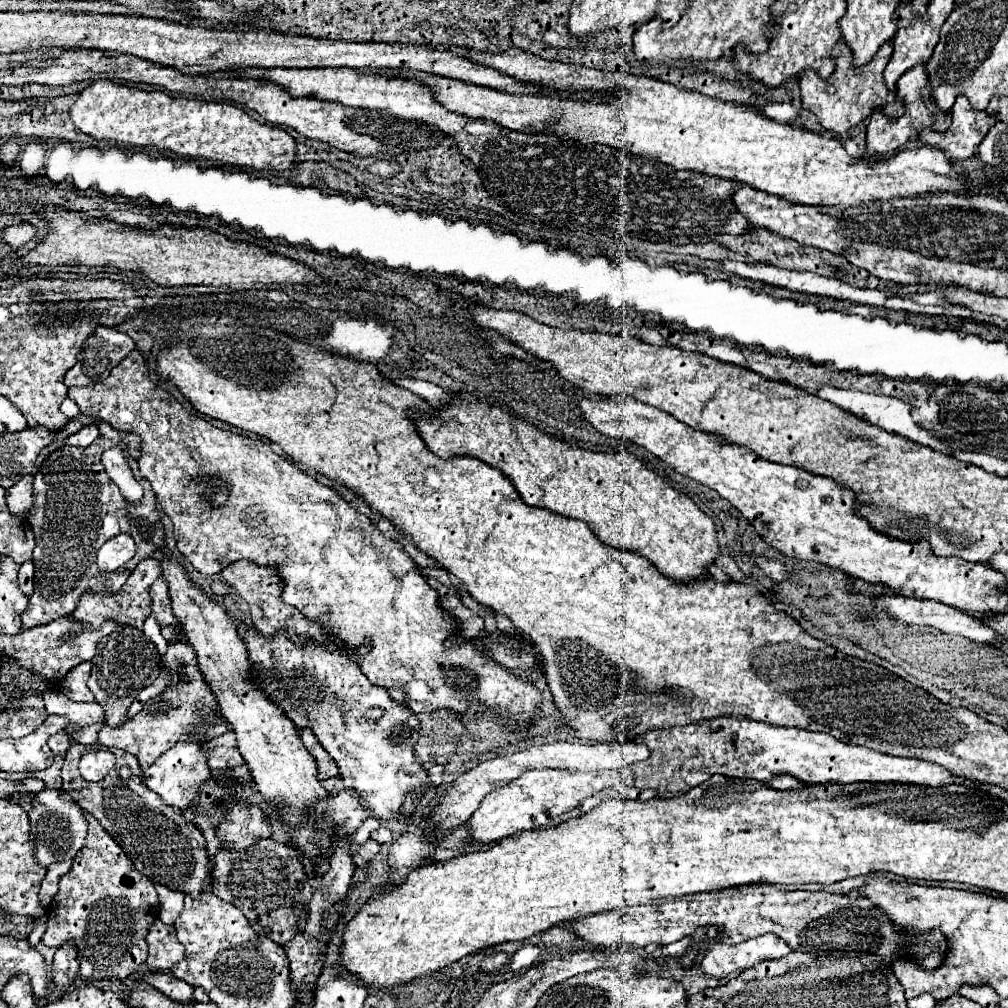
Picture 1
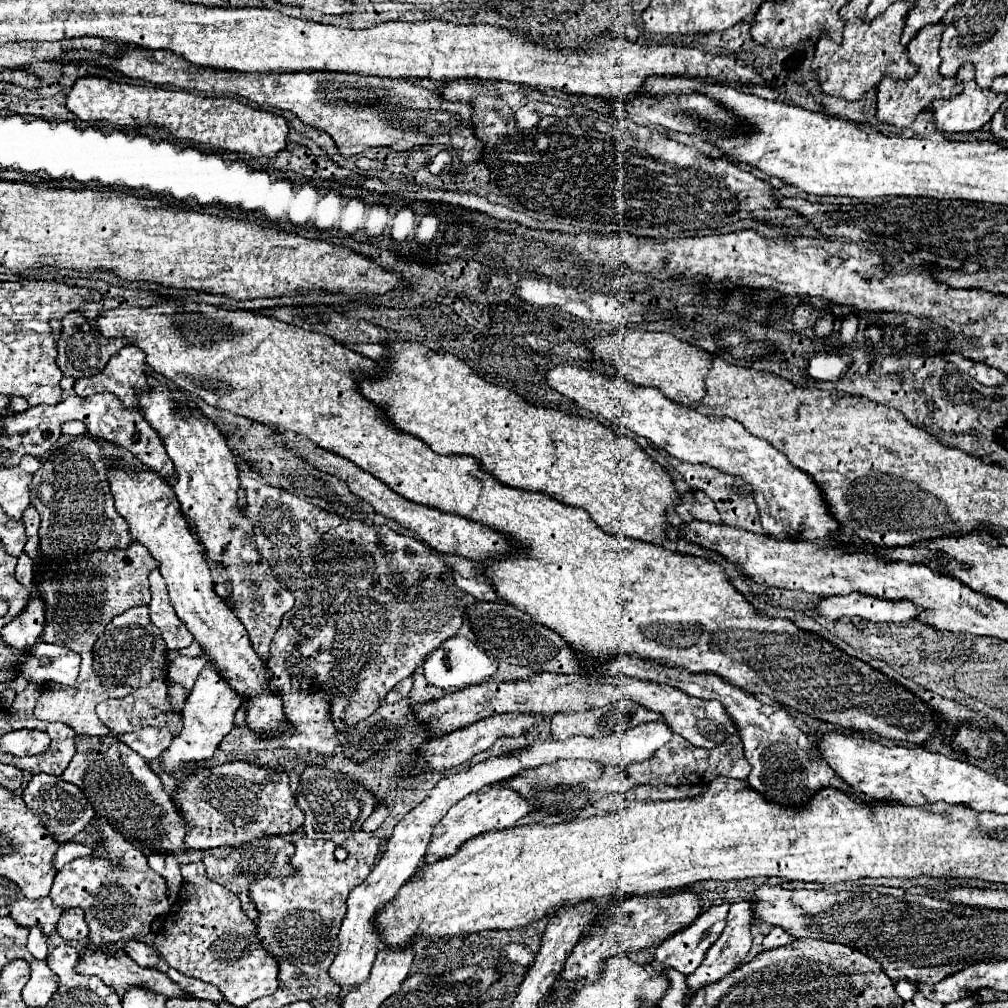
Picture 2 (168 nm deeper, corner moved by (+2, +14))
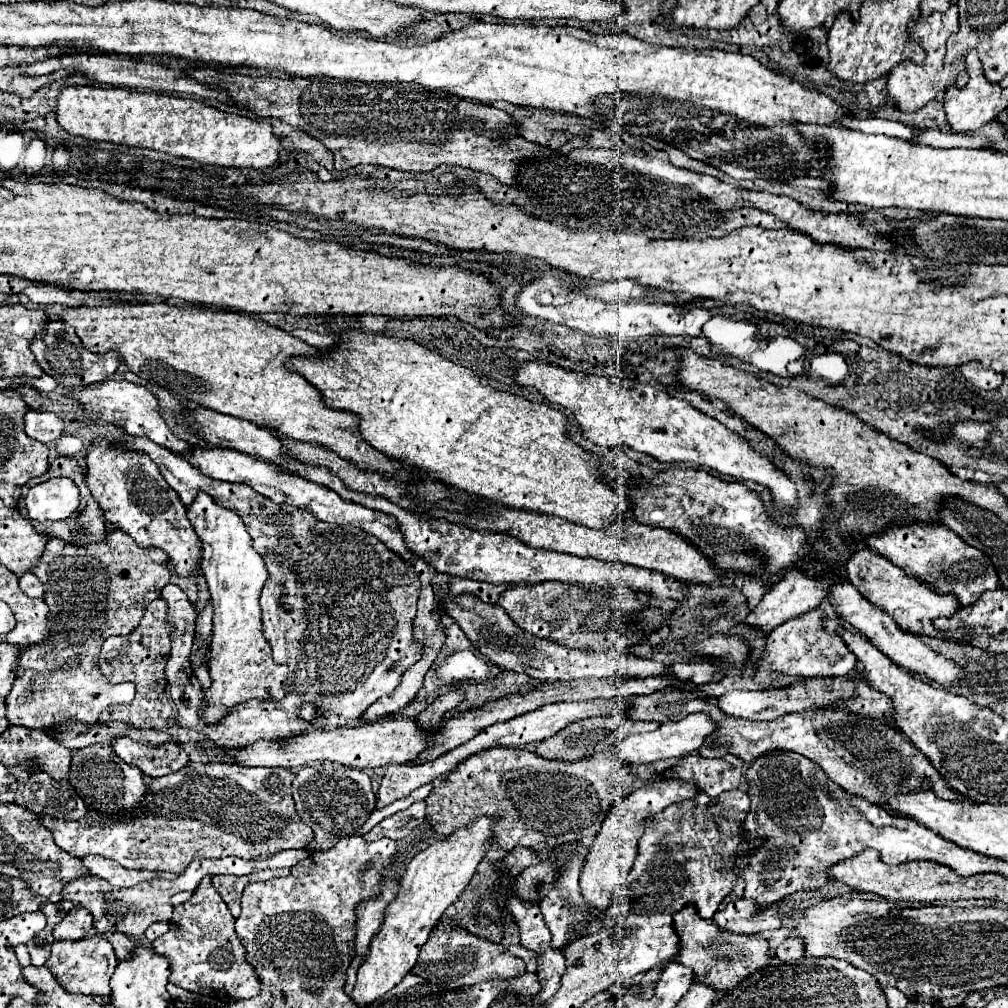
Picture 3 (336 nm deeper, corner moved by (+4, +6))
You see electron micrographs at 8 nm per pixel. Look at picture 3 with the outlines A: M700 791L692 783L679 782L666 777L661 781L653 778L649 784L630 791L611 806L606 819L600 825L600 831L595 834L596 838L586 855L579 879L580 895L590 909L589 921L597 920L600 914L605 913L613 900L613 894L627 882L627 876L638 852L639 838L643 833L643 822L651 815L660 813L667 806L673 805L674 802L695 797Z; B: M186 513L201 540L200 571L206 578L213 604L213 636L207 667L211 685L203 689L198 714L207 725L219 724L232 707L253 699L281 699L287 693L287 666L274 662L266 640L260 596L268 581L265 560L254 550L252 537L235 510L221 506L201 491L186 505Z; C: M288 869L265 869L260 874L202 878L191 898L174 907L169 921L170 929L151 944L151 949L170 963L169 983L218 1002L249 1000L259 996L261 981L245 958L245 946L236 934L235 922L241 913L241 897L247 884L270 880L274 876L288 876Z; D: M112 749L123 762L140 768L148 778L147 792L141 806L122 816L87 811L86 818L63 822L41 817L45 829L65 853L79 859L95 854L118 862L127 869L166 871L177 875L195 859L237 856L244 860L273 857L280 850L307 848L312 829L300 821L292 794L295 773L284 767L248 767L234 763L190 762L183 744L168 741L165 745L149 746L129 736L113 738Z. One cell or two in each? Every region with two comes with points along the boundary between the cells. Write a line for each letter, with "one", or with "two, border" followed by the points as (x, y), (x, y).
A: one
B: one
C: two, border (211, 877), (211, 884), (235, 919)
D: two, border (188, 760), (186, 765), (176, 771), (148, 778)

